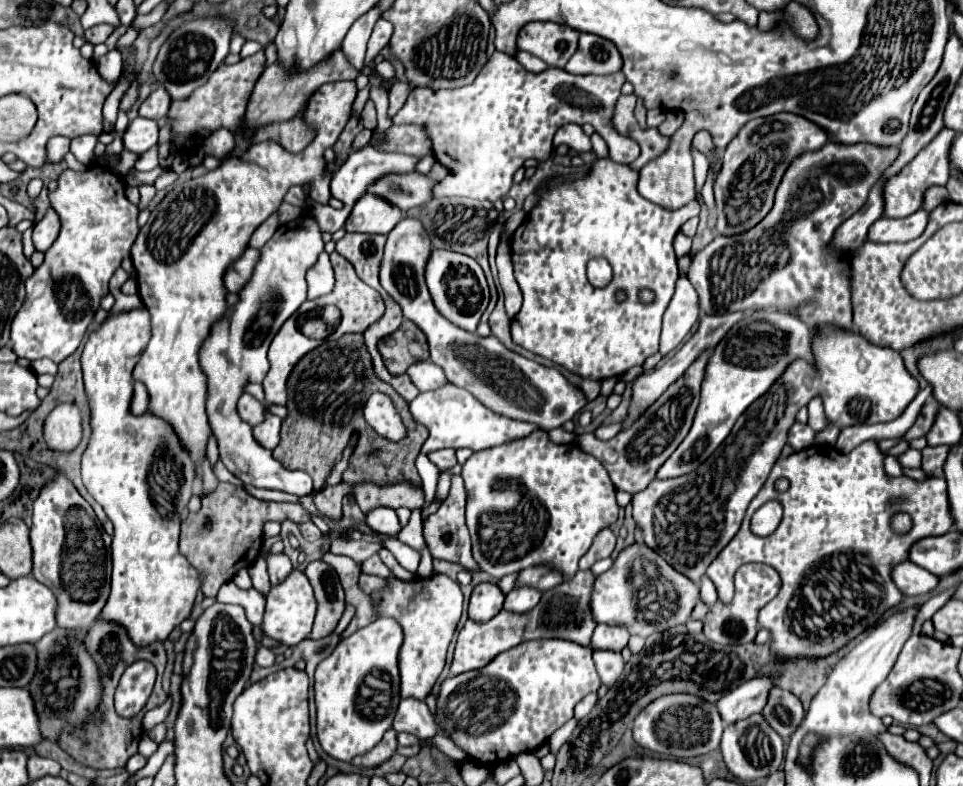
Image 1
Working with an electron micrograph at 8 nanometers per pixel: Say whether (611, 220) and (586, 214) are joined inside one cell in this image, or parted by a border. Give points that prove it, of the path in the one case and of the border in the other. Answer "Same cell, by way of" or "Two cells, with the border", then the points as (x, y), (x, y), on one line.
Same cell, by way of (599, 214)

